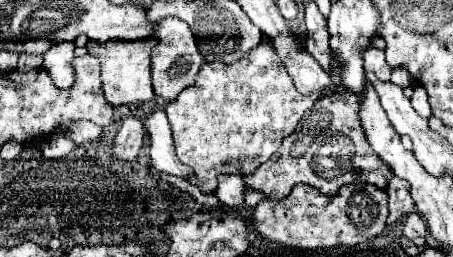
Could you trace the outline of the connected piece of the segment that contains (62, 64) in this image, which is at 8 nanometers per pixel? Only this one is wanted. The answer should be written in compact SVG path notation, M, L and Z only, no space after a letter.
M59 42L43 54L43 68L49 72L55 86L59 88L73 86L73 66L71 66L75 58L73 50L75 50L73 42Z

